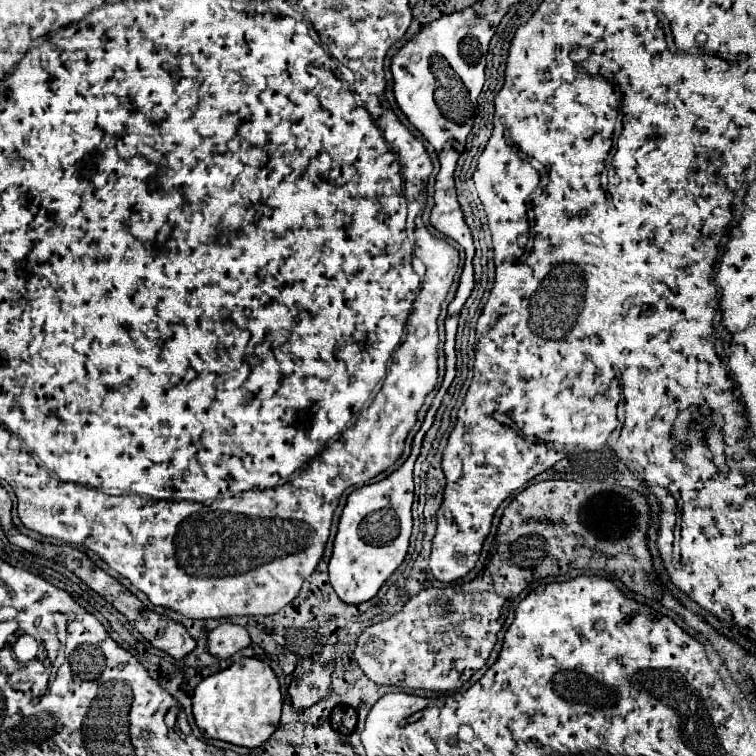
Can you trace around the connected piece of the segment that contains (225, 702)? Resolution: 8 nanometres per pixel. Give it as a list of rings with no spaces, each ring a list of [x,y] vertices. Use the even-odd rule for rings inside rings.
[[[257,658],[237,660],[227,670],[199,682],[193,692],[193,716],[203,736],[245,748],[259,748],[271,738],[281,720],[281,704],[283,700],[275,672]]]

